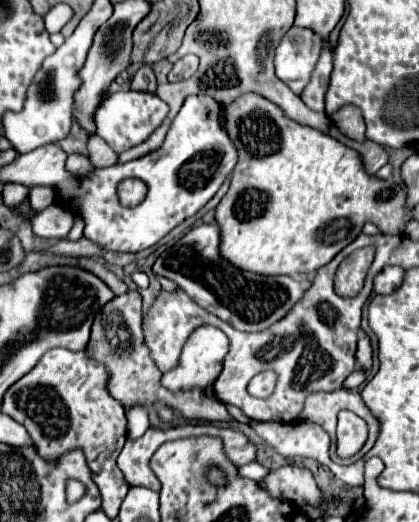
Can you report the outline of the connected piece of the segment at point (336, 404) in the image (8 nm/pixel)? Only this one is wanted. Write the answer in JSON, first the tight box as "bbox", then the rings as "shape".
{"bbox":[302,389,378,461],"shape":[[[334,389],[334,391],[318,391],[318,393],[310,393],[308,399],[306,399],[306,405],[304,405],[304,411],[302,411],[302,419],[304,421],[312,421],[312,423],[320,423],[324,430],[330,435],[331,445],[329,454],[334,461],[336,455],[336,425],[337,415],[340,409],[348,409],[352,413],[356,413],[358,417],[362,417],[366,423],[368,423],[368,441],[366,445],[362,447],[361,451],[355,455],[354,460],[358,460],[366,455],[372,445],[376,443],[376,437],[378,437],[378,421],[376,417],[370,413],[370,409],[364,405],[362,397],[358,391],[352,391],[352,389]]]}

